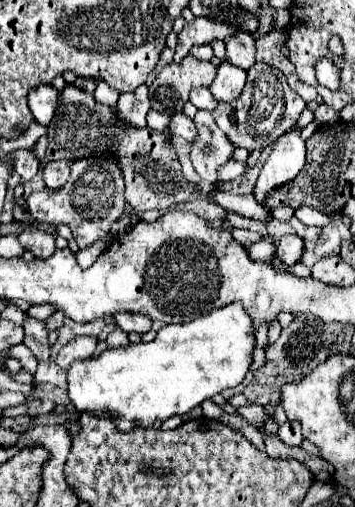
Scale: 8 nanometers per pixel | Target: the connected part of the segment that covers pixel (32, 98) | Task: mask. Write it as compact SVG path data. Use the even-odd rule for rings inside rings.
M39 85L29 93L29 109L39 125L49 125L57 107L57 91L51 85Z

